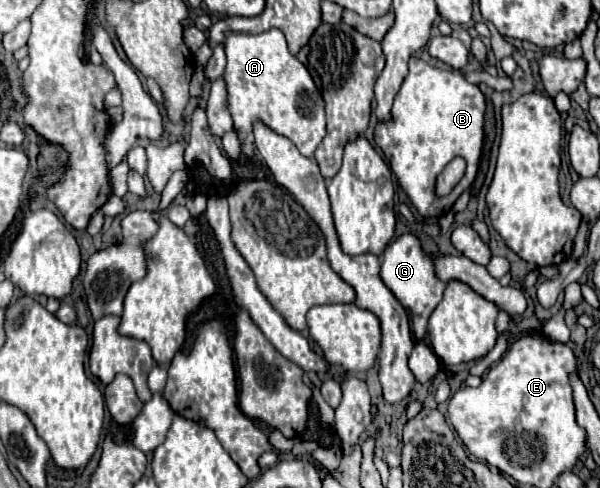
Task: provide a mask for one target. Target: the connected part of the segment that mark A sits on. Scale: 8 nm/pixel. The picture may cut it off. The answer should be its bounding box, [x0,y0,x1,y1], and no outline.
[225,29,325,157]

